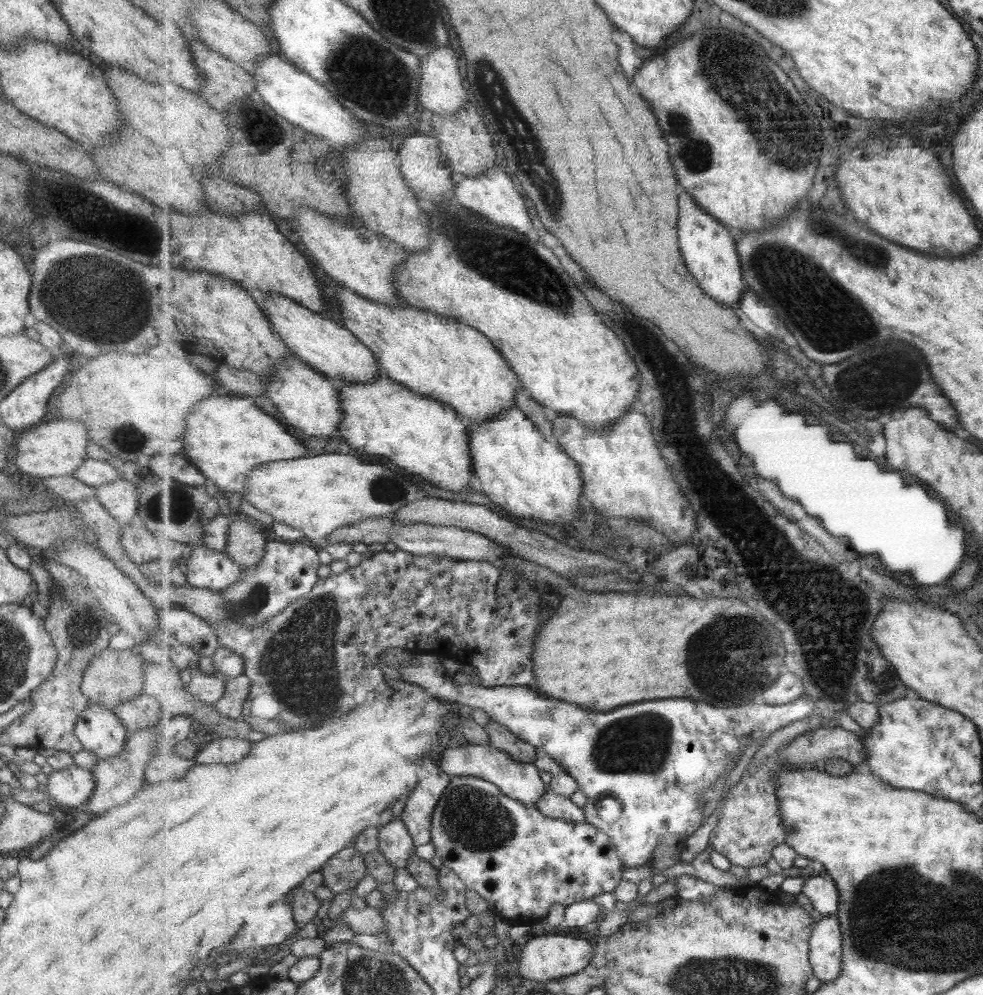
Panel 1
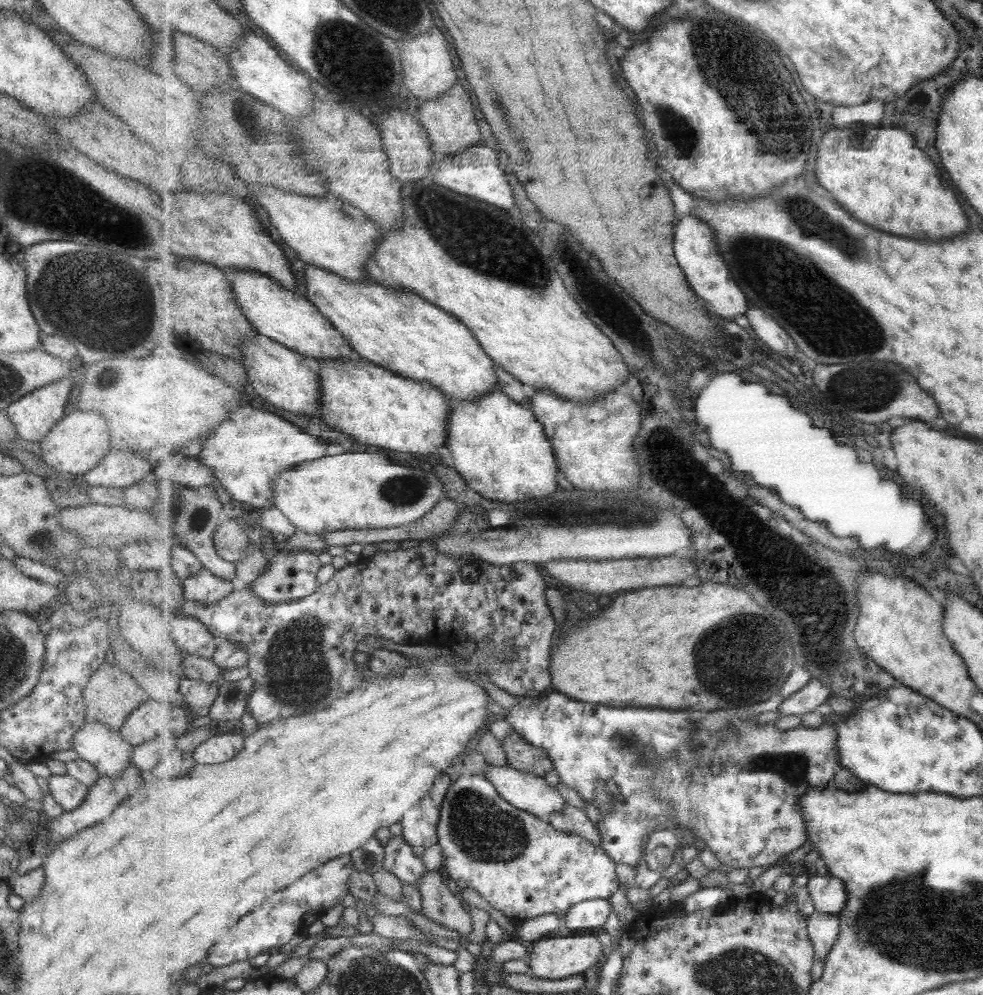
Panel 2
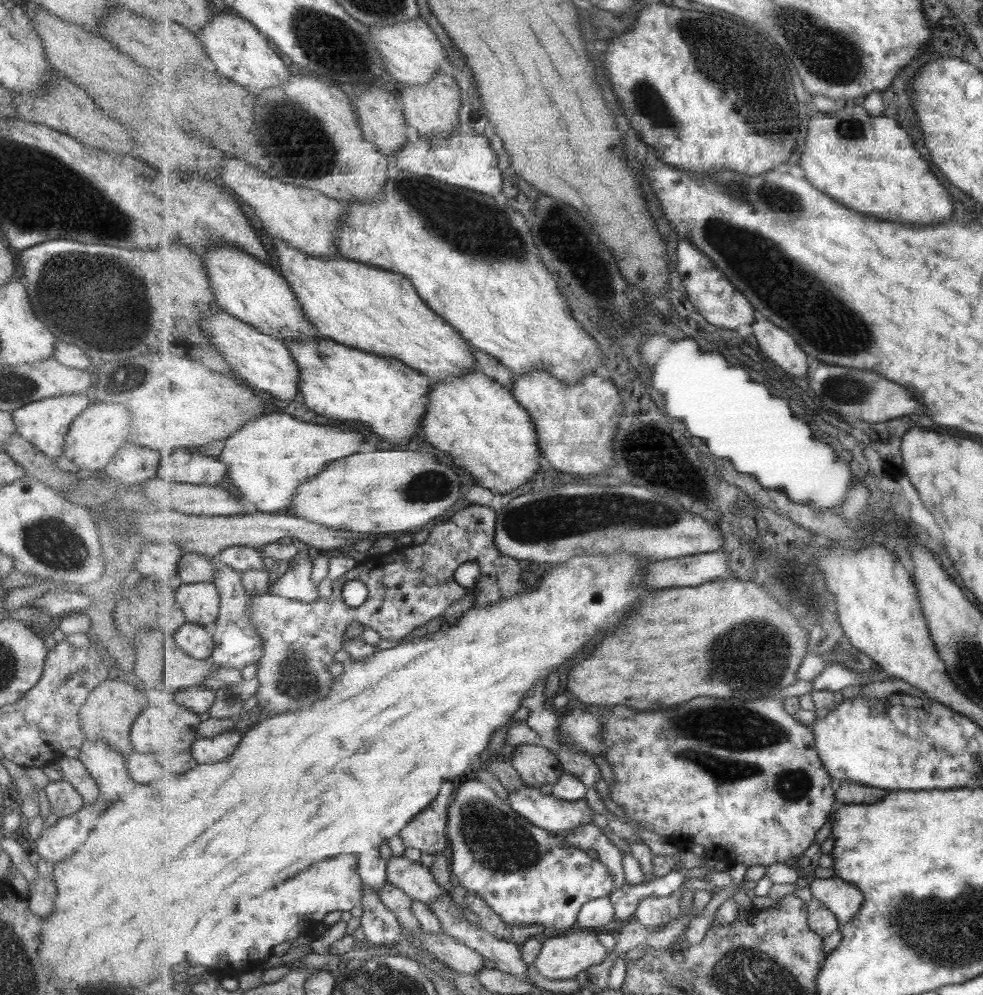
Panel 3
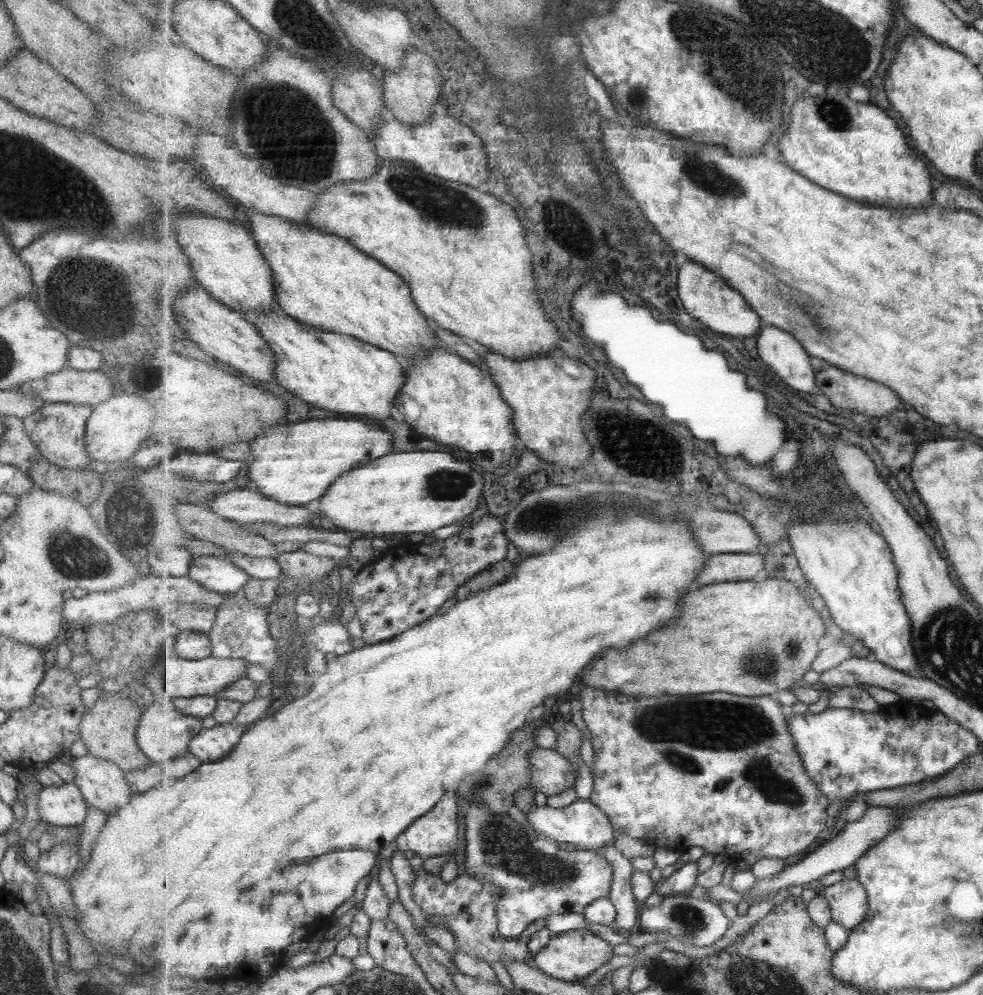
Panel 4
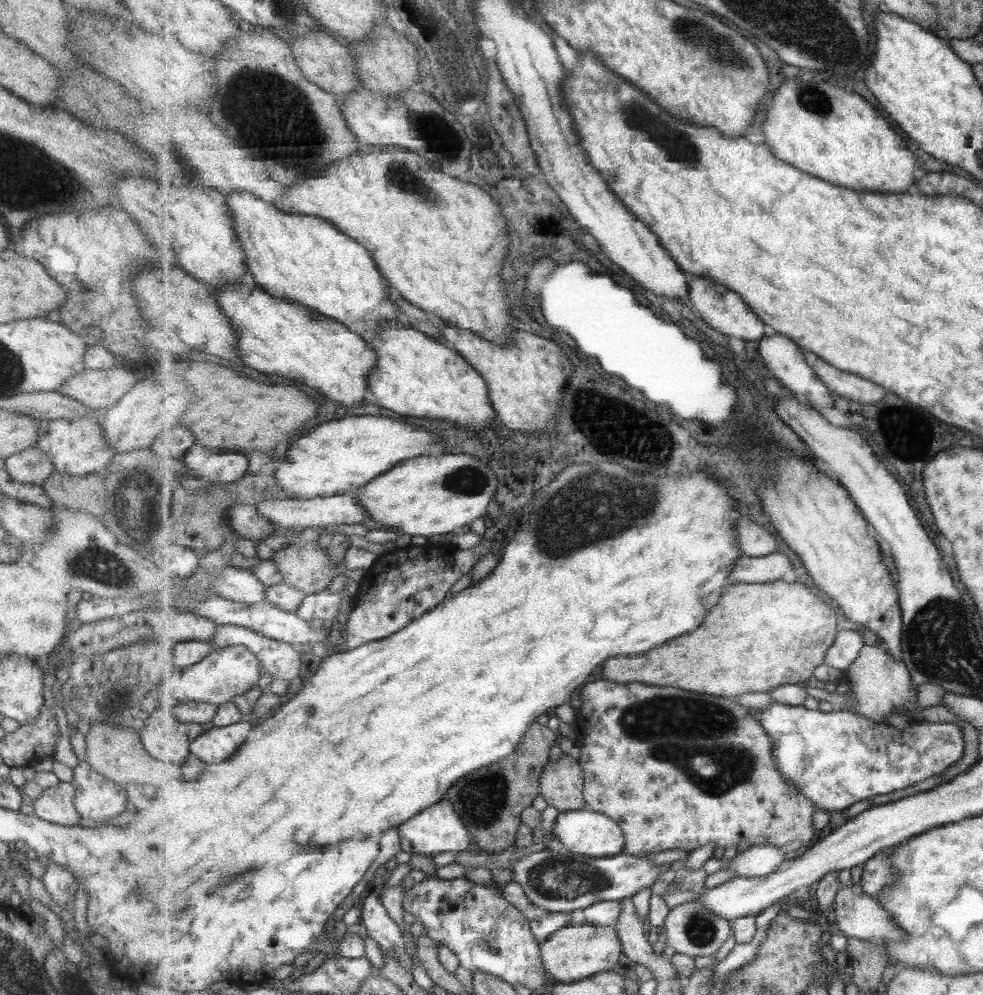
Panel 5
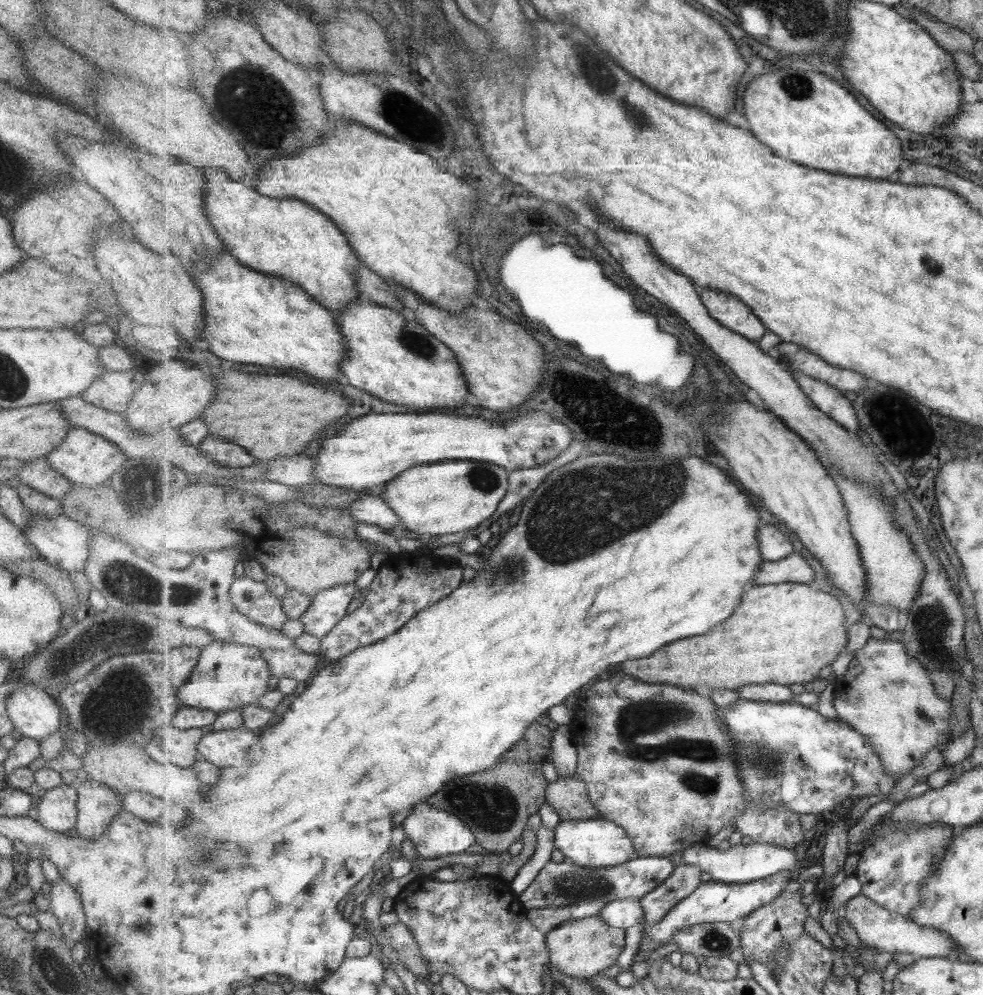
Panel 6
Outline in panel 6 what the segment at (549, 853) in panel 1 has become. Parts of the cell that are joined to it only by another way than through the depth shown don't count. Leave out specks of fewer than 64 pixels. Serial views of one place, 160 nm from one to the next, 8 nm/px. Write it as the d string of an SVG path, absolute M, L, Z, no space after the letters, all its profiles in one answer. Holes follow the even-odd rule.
M635 856L627 863L599 868L584 867L567 859L562 862L551 860L519 897L528 910L571 906L600 898L611 901L627 898L640 900L663 884L676 868L668 857Z

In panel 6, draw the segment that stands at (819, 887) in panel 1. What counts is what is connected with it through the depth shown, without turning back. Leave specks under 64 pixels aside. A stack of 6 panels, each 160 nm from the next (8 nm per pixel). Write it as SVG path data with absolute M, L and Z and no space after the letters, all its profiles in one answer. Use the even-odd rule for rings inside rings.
M862 892L851 898L844 909L844 916L848 918L851 926L855 928L860 939L867 945L890 953L907 952L911 955L919 954L921 957L949 957L958 954L956 942L946 932L921 926L912 919L898 912L893 912L879 906Z

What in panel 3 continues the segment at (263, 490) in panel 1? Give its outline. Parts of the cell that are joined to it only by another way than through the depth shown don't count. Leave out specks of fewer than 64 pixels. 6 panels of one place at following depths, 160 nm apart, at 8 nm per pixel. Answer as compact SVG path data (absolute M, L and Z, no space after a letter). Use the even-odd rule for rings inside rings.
M367 448L326 464L319 475L304 480L296 490L291 510L296 511L296 517L334 530L380 535L407 532L440 520L459 498L459 473L454 466L439 464L433 454Z

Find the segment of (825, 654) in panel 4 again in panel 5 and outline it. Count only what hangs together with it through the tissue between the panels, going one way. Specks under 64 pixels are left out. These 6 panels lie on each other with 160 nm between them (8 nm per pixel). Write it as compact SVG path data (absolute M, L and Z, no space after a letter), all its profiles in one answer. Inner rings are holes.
M843 629L836 632L835 642L829 648L824 662L843 674L856 663L864 648L863 636L856 630Z

